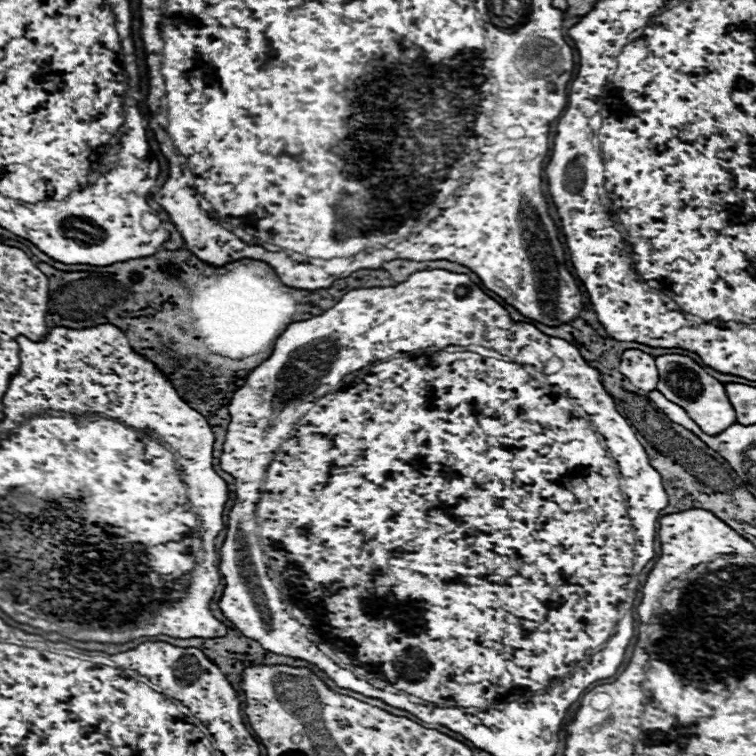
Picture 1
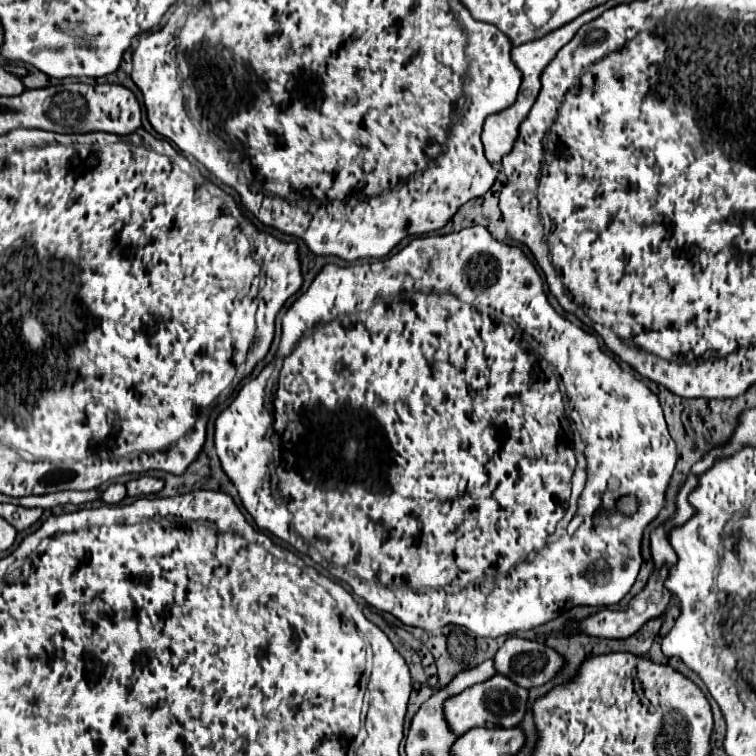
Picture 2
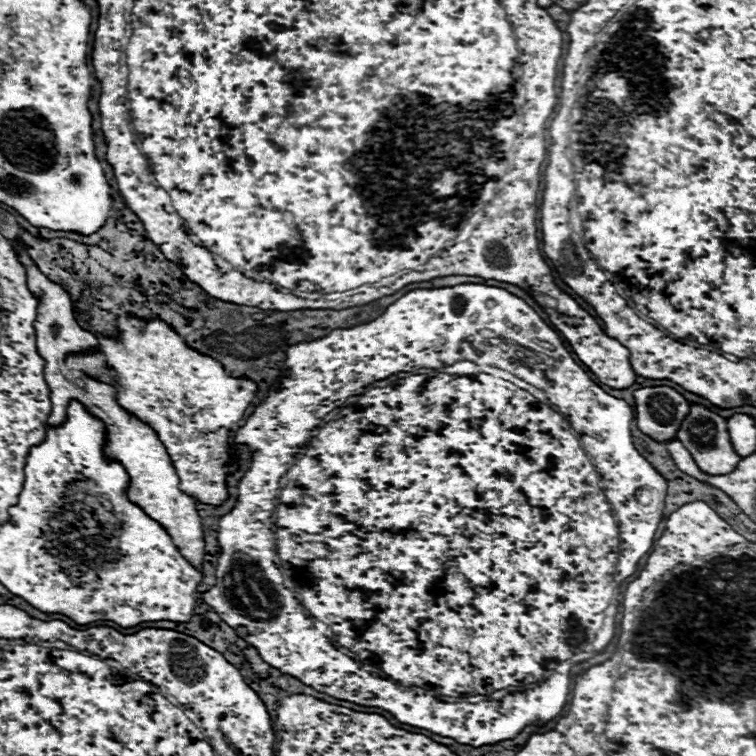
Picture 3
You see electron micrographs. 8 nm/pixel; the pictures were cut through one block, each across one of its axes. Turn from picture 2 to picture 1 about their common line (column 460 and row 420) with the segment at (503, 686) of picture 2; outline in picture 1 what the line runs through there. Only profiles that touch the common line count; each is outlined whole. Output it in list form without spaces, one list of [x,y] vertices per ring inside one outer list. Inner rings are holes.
[[[668,354],[656,358],[658,368],[658,392],[662,392],[670,402],[678,404],[680,408],[686,408],[686,414],[710,436],[718,436],[722,430],[732,426],[734,420],[734,408],[726,396],[724,386],[704,372],[702,366],[698,366],[692,358],[680,356],[680,354]]]

